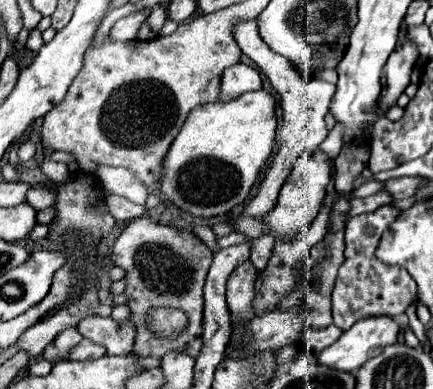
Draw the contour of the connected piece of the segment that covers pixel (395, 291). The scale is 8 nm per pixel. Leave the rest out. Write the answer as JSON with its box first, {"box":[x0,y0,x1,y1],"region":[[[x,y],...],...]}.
{"box":[333,206,417,330],"region":[[[381,206],[371,214],[353,216],[345,228],[345,262],[339,268],[333,286],[333,324],[341,330],[349,330],[357,320],[369,316],[399,316],[417,298],[417,284],[403,268],[389,268],[377,260],[375,250],[379,238],[389,222],[399,216],[401,210],[393,206]]]}

